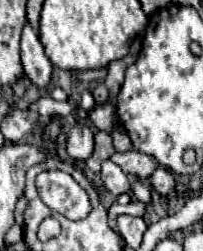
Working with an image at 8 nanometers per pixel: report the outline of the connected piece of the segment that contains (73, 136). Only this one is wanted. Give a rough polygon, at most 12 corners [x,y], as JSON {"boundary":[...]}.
{"boundary":[[85,123],[71,127],[67,153],[85,161],[93,153],[93,131]]}

